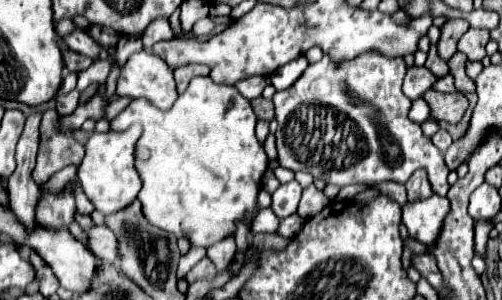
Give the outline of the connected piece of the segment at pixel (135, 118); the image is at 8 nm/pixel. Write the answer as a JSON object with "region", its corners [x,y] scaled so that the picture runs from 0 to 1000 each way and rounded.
{"region":[[[386,257],[339,370],[319,370],[279,330],[263,337],[231,397],[223,397],[227,437],[251,437],[267,410],[283,417],[283,457],[271,483],[271,570],[283,603],[275,670],[283,677],[283,710],[295,743],[339,770],[351,790],[371,790],[378,817],[406,830],[462,790],[470,777],[470,743],[498,757],[514,710],[510,677],[522,583],[534,563],[530,503],[506,443],[510,403],[498,337],[486,330],[470,290],[434,283],[418,257]]]}

